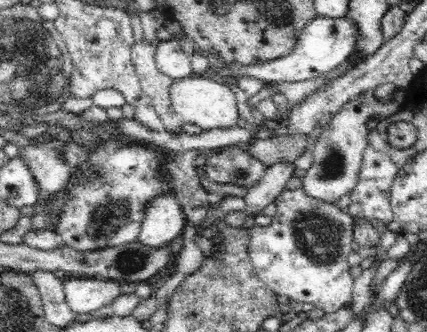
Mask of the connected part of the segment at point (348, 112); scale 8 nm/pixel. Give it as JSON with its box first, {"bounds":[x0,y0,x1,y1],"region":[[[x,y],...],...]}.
{"bounds":[301,88,406,204],"region":[[[398,88],[394,92],[393,98],[384,103],[375,99],[373,90],[365,91],[365,93],[357,95],[355,99],[347,101],[315,139],[315,147],[311,153],[313,161],[302,177],[301,189],[309,197],[325,203],[337,204],[345,195],[350,195],[351,190],[358,182],[363,152],[370,132],[367,129],[367,120],[371,118],[385,119],[397,113],[403,105],[405,97],[406,90]]]}

